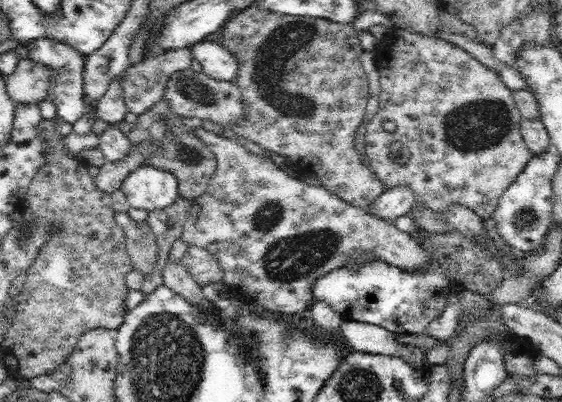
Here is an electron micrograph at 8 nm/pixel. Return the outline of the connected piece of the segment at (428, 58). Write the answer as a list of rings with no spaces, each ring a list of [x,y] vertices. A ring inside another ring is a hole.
[[[393,27],[378,42],[376,59],[380,82],[378,107],[365,131],[365,152],[375,175],[386,190],[398,186],[411,188],[417,196],[415,207],[423,206],[445,214],[449,207],[461,205],[472,209],[483,220],[491,220],[501,195],[533,157],[520,133],[522,116],[513,99],[513,91],[495,70],[481,64],[458,45],[399,27]],[[386,120],[392,125],[390,131],[384,128]],[[397,141],[411,152],[411,159],[403,166],[389,158],[390,145]]]

